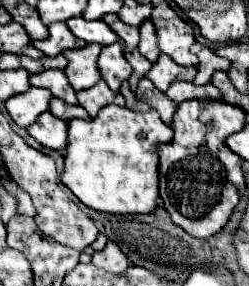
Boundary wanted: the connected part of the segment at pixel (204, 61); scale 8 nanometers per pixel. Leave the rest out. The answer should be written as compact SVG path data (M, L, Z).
M195 43L191 47L191 51L199 57L199 65L197 65L197 77L193 83L197 85L205 85L211 81L213 73L217 71L229 71L229 59L225 57L219 57L215 51L211 51L207 45L203 43Z

